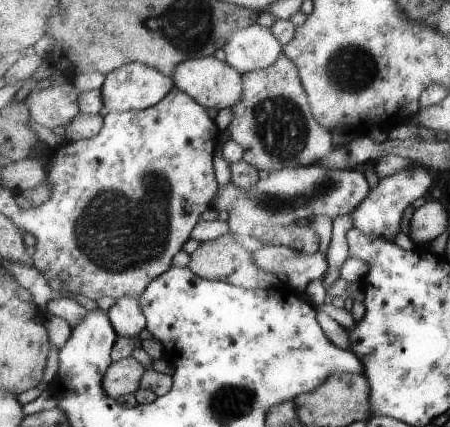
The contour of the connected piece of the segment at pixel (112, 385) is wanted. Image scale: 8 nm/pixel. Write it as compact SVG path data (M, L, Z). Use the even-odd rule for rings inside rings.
M132 357L118 359L108 367L103 378L103 387L109 397L119 399L135 393L141 387L143 376L147 372L144 364Z

